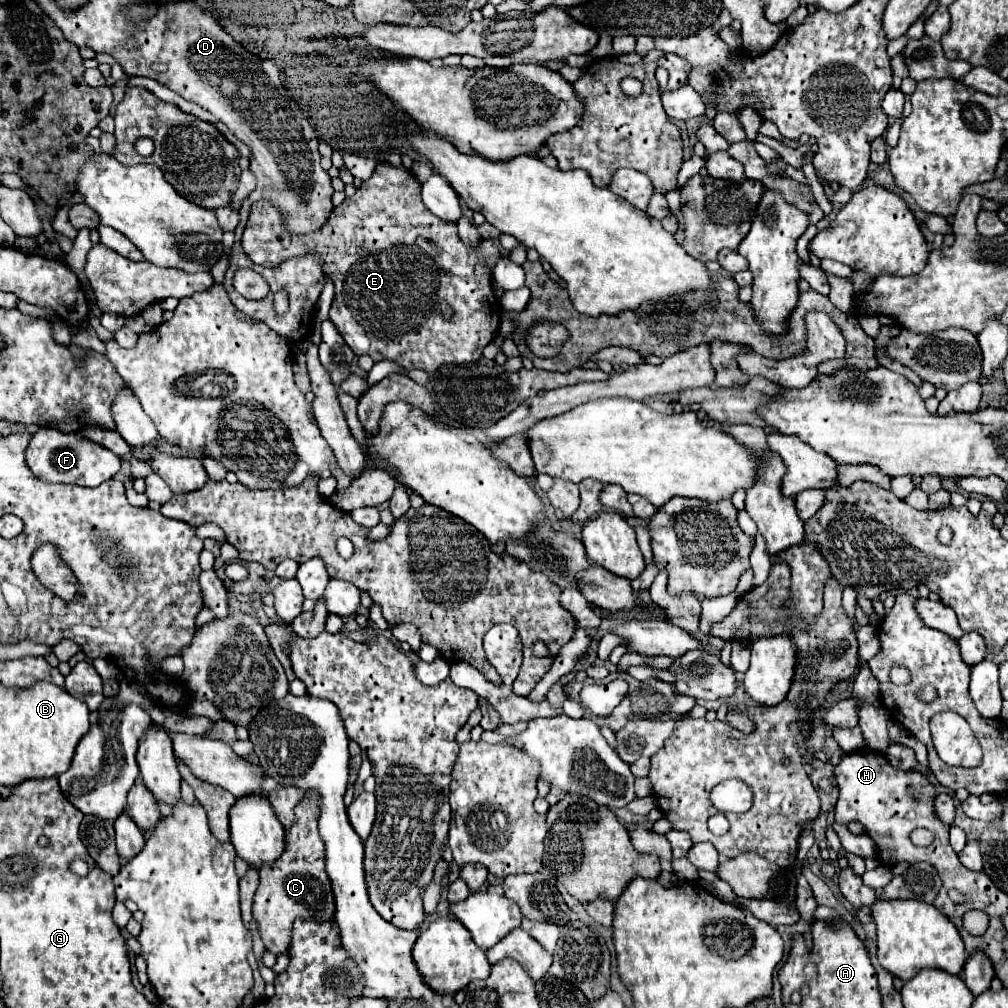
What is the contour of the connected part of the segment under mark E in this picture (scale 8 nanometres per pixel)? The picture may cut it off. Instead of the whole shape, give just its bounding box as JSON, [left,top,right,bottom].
[243,164,502,372]

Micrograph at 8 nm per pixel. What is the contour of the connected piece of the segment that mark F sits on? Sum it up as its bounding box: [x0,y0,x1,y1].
[25,428,121,486]

